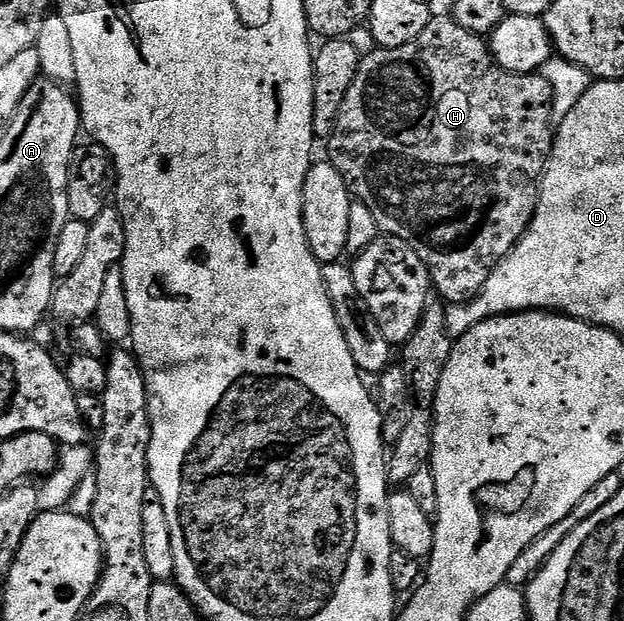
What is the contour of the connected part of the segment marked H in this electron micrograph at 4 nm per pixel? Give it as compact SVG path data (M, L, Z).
M456 24L449 26L441 26L436 28L430 28L417 37L415 42L407 44L406 46L400 46L394 50L383 50L380 48L374 49L374 54L366 53L361 60L361 71L358 73L357 79L354 80L353 86L347 92L345 97L345 103L341 105L341 111L337 117L337 126L333 130L332 138L328 139L327 146L329 146L329 154L327 154L328 161L332 162L333 166L343 176L343 180L349 186L350 195L356 201L367 204L367 208L371 208L371 212L375 216L377 221L377 229L382 235L392 236L395 238L402 238L405 242L411 242L414 244L420 244L426 251L430 250L430 254L427 254L427 261L429 263L429 272L431 275L432 285L446 298L446 303L449 304L461 304L466 300L472 299L474 296L480 294L484 289L490 277L493 275L493 270L508 255L517 247L517 241L525 234L529 229L535 212L537 211L537 197L541 194L541 179L548 167L549 157L553 154L553 140L555 137L555 115L553 113L553 89L547 79L541 77L540 73L536 74L512 74L507 72L503 67L493 59L493 52L489 49L488 41L480 34L472 34L465 26L458 26Z

